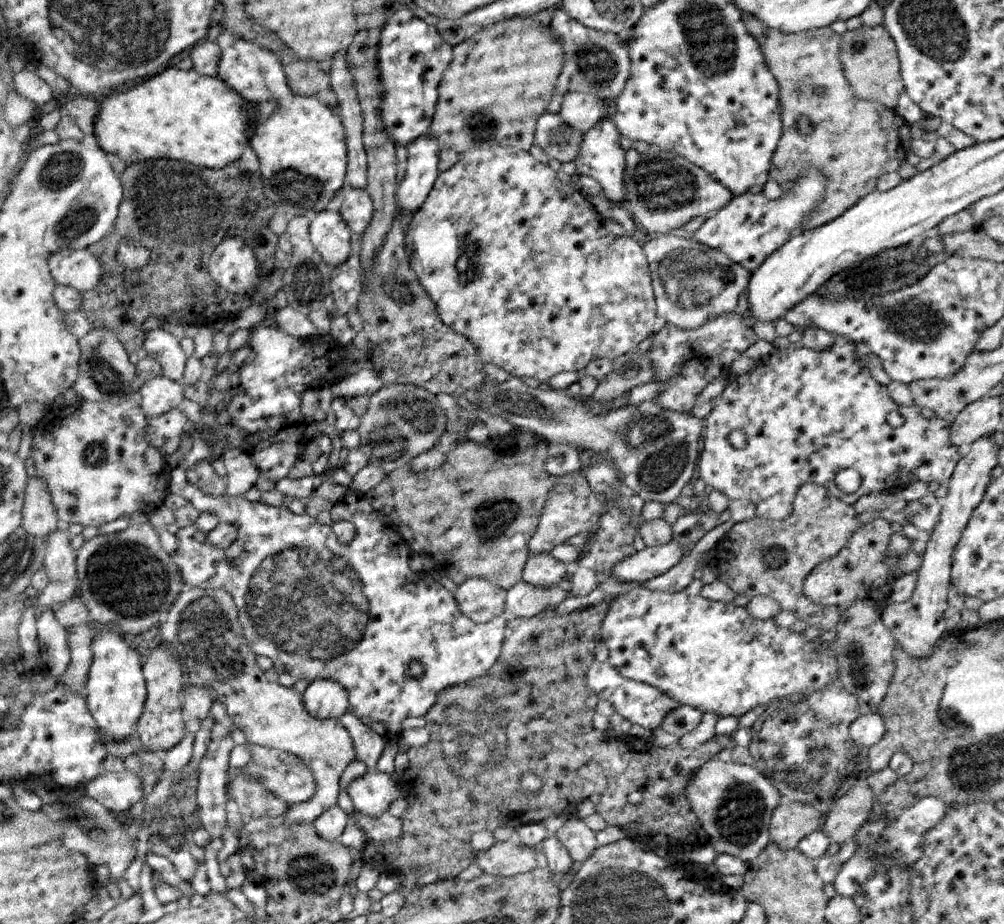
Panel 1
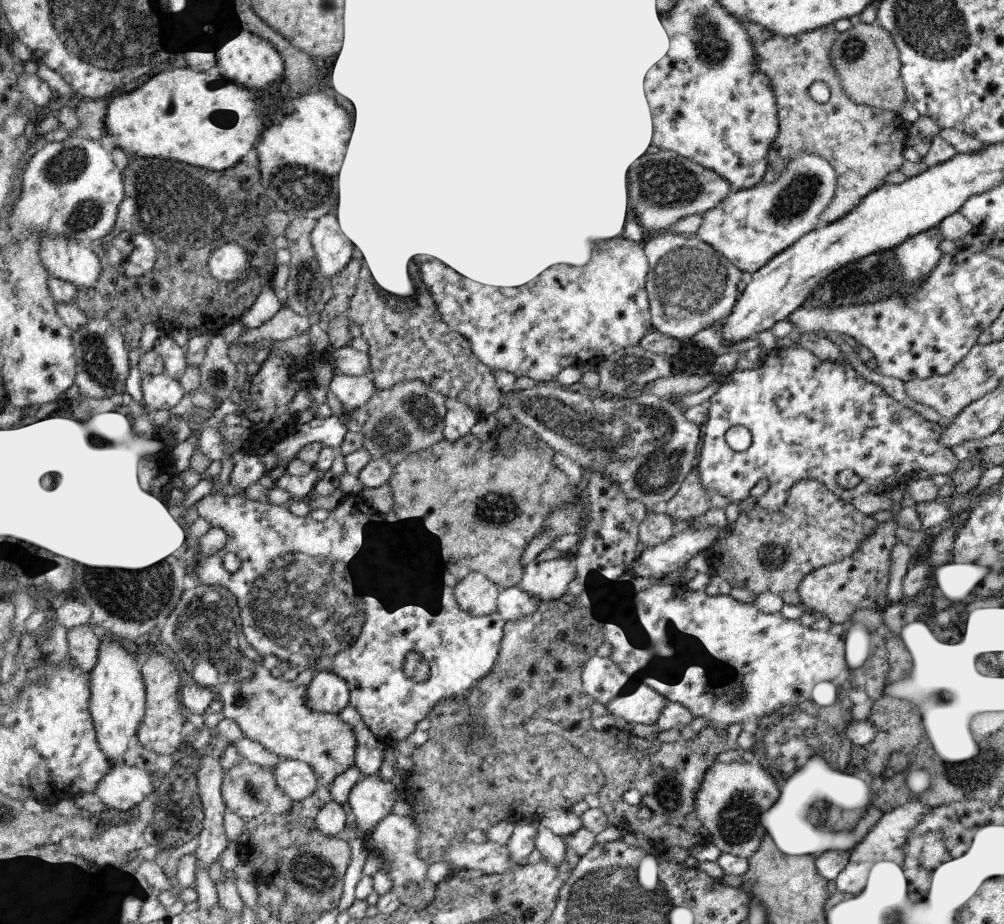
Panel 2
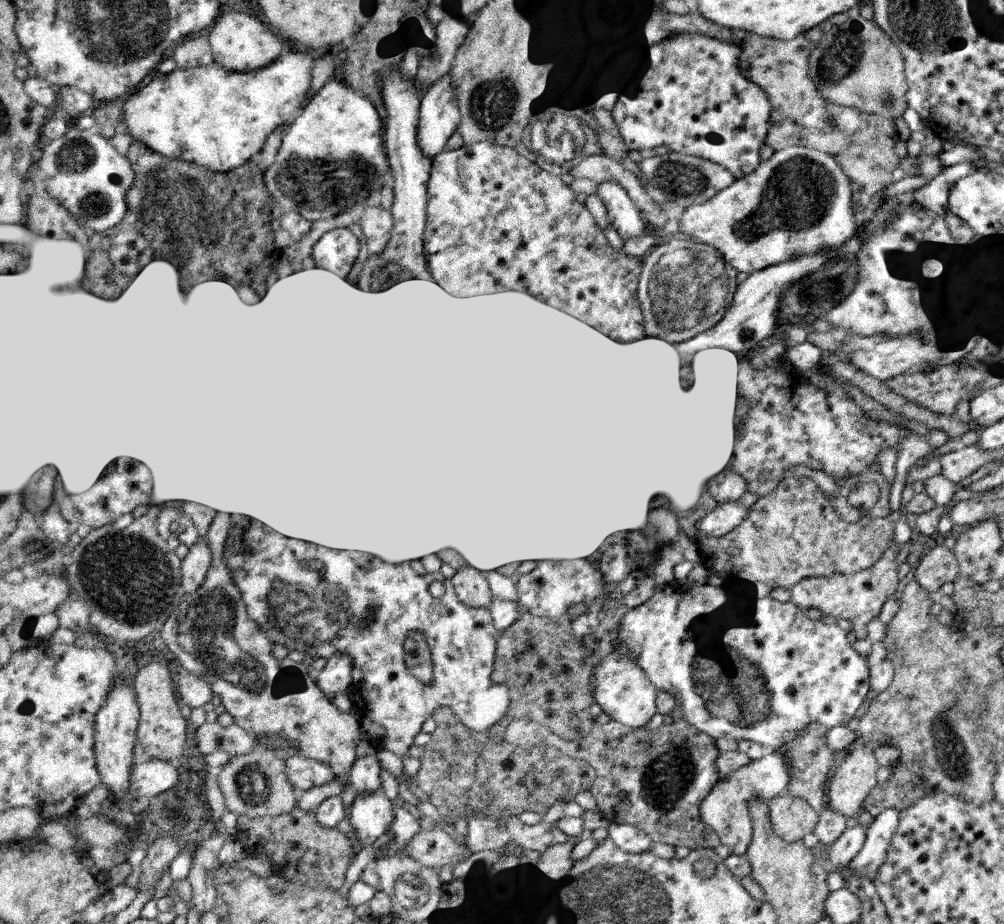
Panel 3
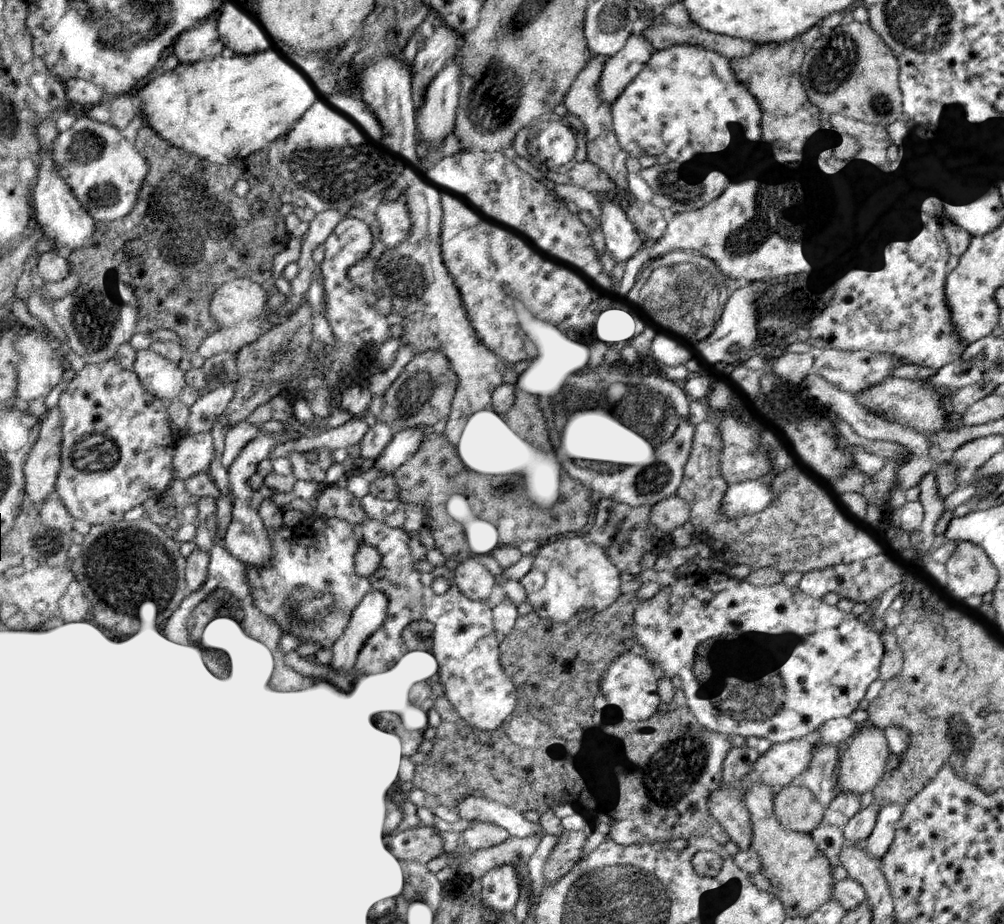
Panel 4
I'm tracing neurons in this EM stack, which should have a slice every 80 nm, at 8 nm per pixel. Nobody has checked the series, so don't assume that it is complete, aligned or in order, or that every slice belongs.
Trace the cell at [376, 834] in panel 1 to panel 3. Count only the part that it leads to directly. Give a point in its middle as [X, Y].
[415, 892]

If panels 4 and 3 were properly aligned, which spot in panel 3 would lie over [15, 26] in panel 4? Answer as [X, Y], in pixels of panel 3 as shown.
[9, 33]

